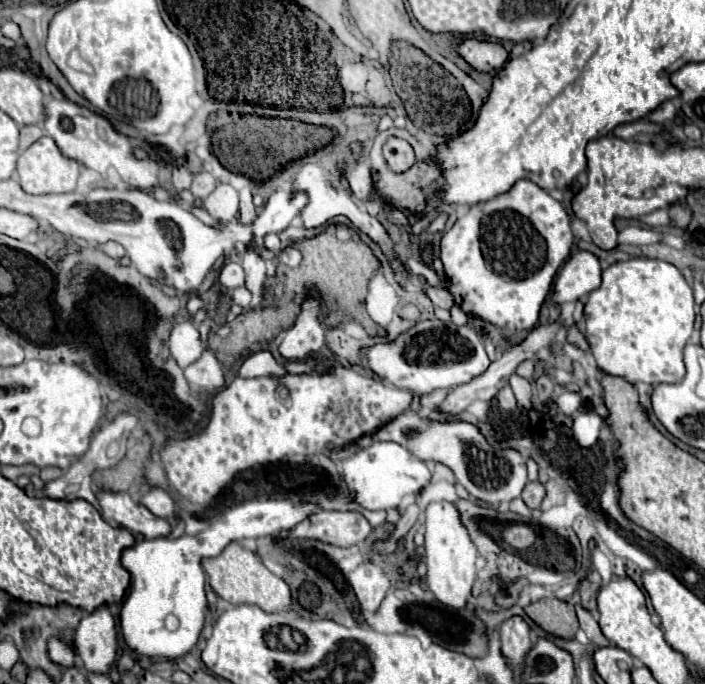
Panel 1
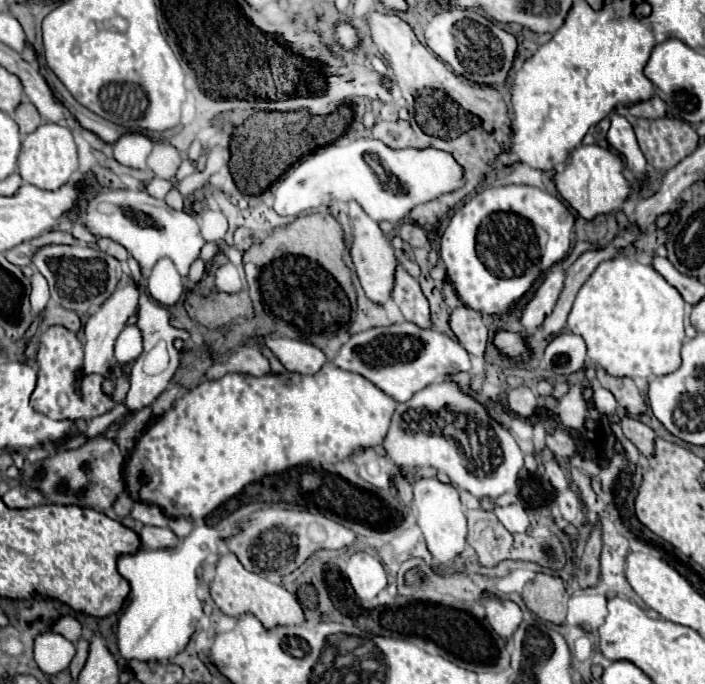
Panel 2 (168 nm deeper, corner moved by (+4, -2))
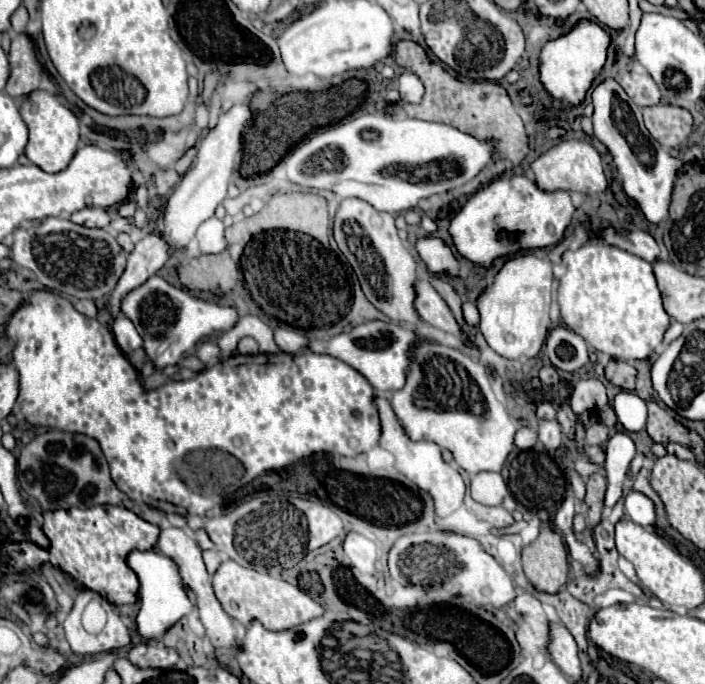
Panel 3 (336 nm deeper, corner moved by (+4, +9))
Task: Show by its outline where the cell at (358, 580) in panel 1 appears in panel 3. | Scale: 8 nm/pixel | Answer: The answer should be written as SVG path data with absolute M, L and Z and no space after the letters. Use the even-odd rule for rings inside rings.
M350 531L344 539L344 551L352 559L352 563L364 571L364 573L374 573L374 563L376 563L376 545L366 539L360 533Z

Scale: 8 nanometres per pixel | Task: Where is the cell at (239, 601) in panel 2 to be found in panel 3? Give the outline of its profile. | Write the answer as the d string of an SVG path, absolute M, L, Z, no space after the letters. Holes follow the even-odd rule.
M224 561L216 571L212 585L216 599L220 601L224 611L244 627L248 627L256 619L270 631L286 631L324 613L324 607L296 585L290 585L288 581L276 579L266 573L258 573L254 569L246 569L236 561Z

